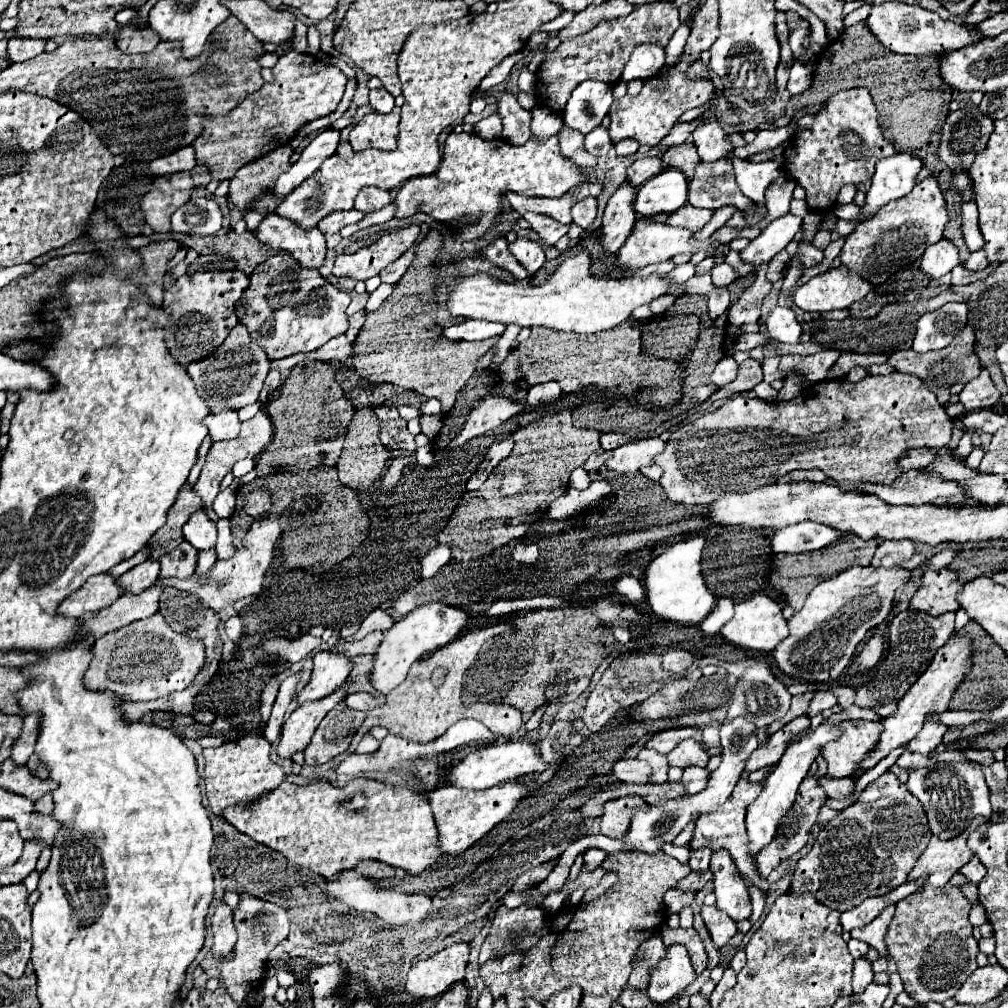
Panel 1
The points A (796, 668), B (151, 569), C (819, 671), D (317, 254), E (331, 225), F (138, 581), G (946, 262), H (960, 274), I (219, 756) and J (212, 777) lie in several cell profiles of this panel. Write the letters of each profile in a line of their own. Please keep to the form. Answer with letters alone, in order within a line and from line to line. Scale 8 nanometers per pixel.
A C
B F
D
E
G
H
I J

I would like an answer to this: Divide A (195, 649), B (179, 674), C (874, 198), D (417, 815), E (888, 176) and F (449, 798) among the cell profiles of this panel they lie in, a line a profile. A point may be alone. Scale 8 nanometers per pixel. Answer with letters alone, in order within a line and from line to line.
A B
C E
D
F

